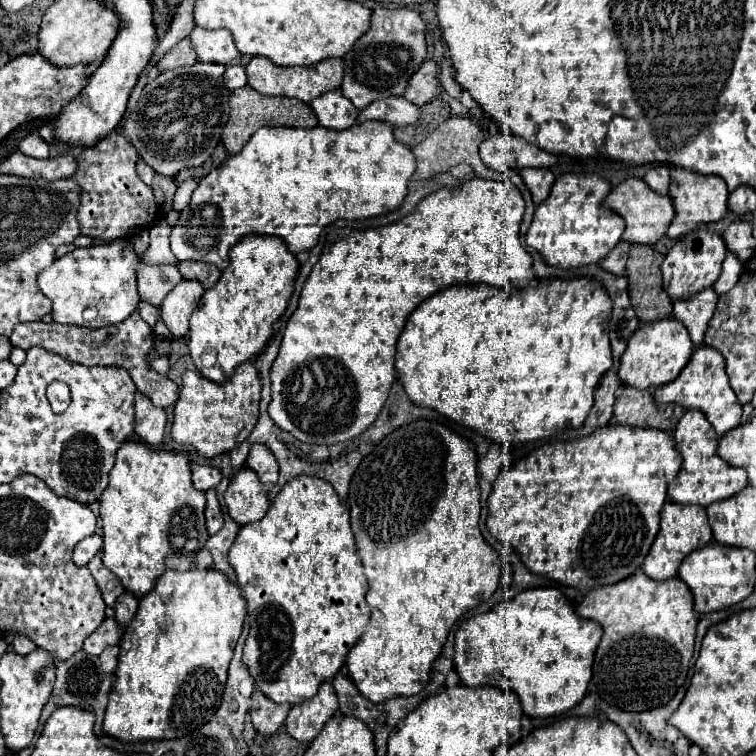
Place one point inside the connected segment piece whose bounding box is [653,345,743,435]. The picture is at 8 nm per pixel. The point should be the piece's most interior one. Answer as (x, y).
(704, 384)

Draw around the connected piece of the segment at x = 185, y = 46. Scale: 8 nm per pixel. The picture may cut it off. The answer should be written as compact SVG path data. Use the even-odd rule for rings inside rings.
M183 39L157 63L157 67L161 71L165 71L165 69L175 69L175 67L183 67L183 65L193 65L193 63L197 63L195 49L189 39Z

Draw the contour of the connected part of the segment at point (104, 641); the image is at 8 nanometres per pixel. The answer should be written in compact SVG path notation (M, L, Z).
M107 617L83 643L83 651L89 653L89 655L101 655L101 651L107 647L107 645L117 645L121 639L121 633L119 633L119 625L115 619Z

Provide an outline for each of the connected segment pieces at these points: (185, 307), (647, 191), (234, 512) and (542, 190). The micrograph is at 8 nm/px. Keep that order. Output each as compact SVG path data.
M183 279L175 285L161 303L163 321L173 333L173 337L183 337L189 331L189 317L197 307L205 287L197 279Z
M637 177L625 179L621 185L613 187L613 191L605 199L605 205L609 209L615 209L625 219L627 227L625 227L623 239L629 243L655 245L667 233L667 227L671 225L671 221L675 217L673 199L669 195L655 193L643 179L637 179Z
M249 467L239 469L231 479L225 491L225 503L227 503L229 515L239 525L259 521L269 507L269 499L263 489L263 483L259 481L257 473L251 471Z
M525 167L519 171L523 181L527 183L535 205L539 205L543 199L547 199L551 185L555 181L555 175L547 167Z

